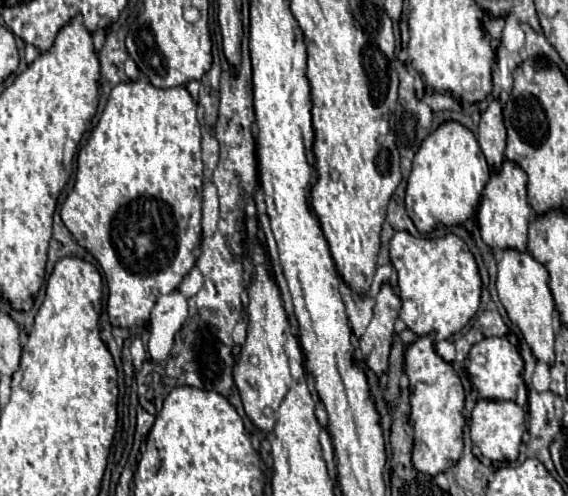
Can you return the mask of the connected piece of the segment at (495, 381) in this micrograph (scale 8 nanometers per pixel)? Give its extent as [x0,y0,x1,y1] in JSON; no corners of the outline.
[468,337,524,399]

